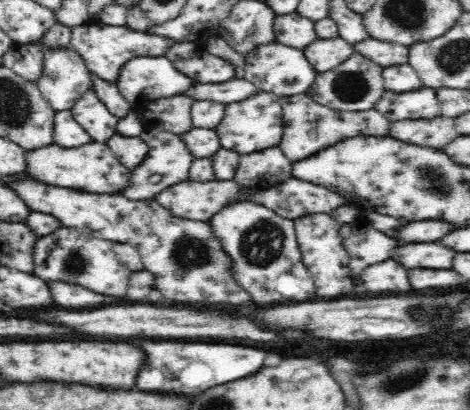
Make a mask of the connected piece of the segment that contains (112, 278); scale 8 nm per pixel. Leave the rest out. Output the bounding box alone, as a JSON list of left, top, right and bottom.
[32,226,132,296]

